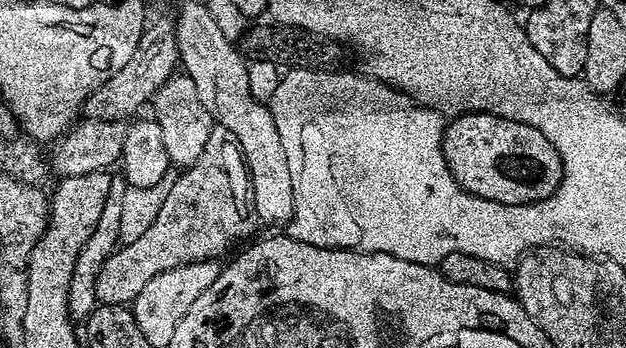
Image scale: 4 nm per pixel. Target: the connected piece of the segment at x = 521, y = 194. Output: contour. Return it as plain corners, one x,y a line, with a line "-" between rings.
463,112
452,118
455,119
451,123
448,121
443,131
443,155
455,183
467,194
520,206
545,200
559,187
563,179
561,156
557,156
557,148
553,148
553,144
549,144
549,140
541,136
537,128
529,128
529,124
521,124
517,120
505,120
501,114

